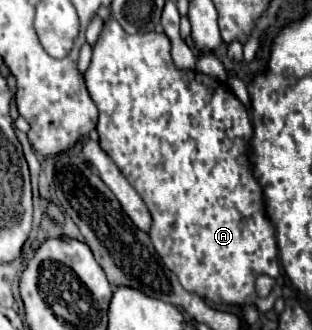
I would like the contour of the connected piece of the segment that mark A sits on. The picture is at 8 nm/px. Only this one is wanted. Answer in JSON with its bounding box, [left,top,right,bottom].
[84,18,280,314]

